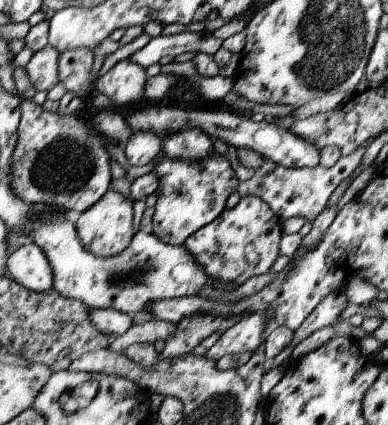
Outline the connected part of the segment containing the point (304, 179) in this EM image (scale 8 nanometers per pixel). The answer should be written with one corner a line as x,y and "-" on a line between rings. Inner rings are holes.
359,147
353,155
338,158
335,165
329,168
321,164
313,169
276,166
271,173
265,173
265,175
257,172
250,180
240,181
236,191
240,197
255,195
255,197
263,198
277,214
285,219
305,217
308,222
312,222
325,209
327,201
331,199
331,193
337,189
341,181
353,174
365,150
366,147

